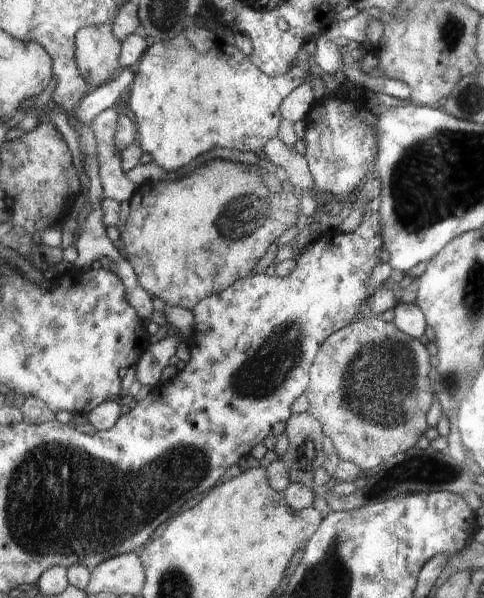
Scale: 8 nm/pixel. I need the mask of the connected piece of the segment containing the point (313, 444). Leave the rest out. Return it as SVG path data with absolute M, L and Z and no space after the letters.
M307 411L292 414L285 425L288 440L286 453L281 457L290 482L313 485L314 474L322 466L325 456L325 437L320 422Z

